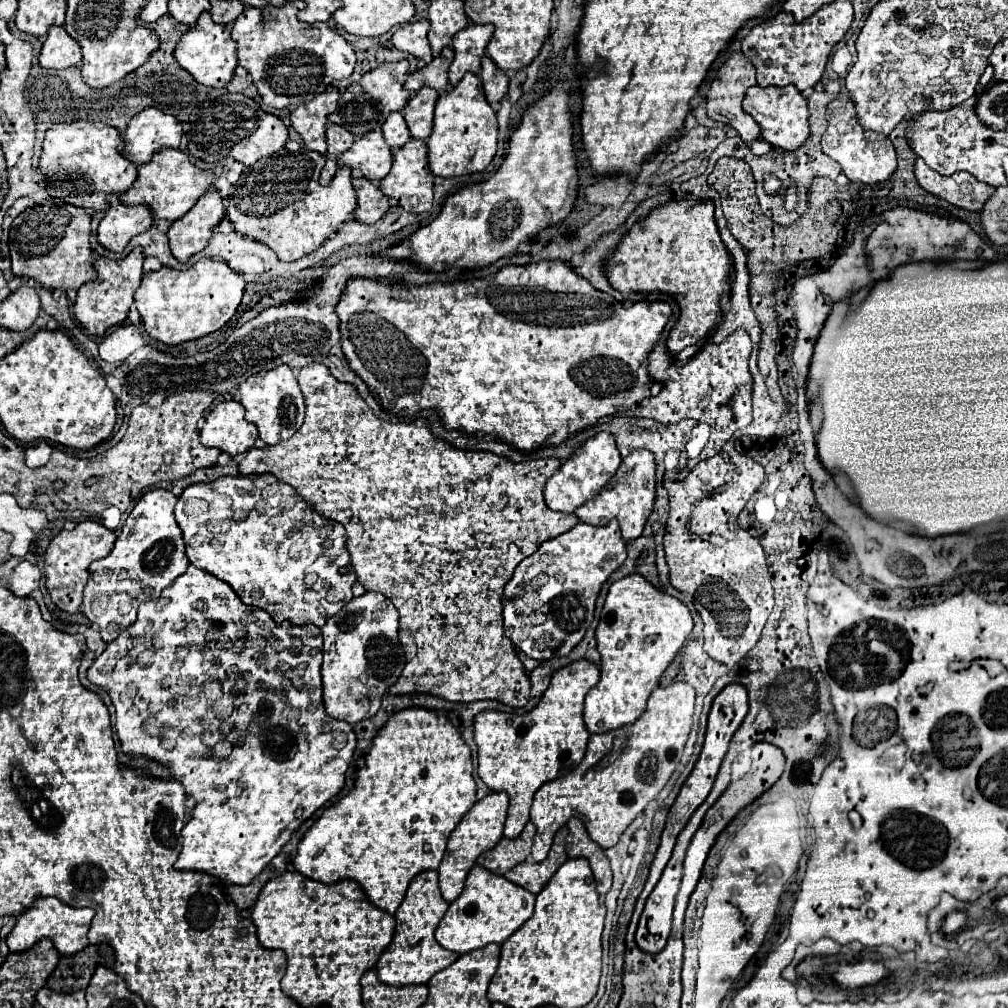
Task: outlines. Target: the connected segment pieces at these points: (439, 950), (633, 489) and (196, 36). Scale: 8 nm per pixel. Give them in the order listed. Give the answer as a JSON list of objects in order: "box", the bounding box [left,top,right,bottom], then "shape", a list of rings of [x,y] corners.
[{"box":[376,871,458,985],"shape":[[[422,871],[410,881],[410,887],[406,891],[406,897],[398,911],[394,913],[396,917],[396,931],[392,937],[392,943],[388,949],[380,955],[376,963],[376,971],[382,983],[386,985],[422,985],[428,983],[428,979],[452,965],[458,959],[458,953],[452,953],[444,947],[438,945],[434,939],[434,931],[444,917],[448,909],[448,903],[442,899],[440,889],[438,889],[438,873],[436,871]]]},{"box":[574,449,656,541],"shape":[[[646,449],[632,451],[628,457],[622,459],[616,475],[606,483],[606,487],[602,487],[602,495],[580,505],[574,511],[576,517],[584,523],[590,523],[590,525],[600,525],[600,523],[608,523],[610,519],[618,519],[618,523],[622,525],[622,539],[624,541],[632,541],[632,539],[640,537],[644,523],[646,523],[648,515],[652,513],[654,499],[656,499],[654,475],[656,475],[654,455]]]},{"box":[174,13,238,87],"shape":[[[202,13],[198,17],[196,25],[190,27],[182,35],[182,39],[178,41],[178,45],[174,49],[174,59],[198,83],[208,85],[208,87],[224,87],[232,79],[234,69],[238,65],[238,59],[236,59],[236,43],[232,39],[228,27],[214,23],[212,17],[210,17],[210,13]]]}]

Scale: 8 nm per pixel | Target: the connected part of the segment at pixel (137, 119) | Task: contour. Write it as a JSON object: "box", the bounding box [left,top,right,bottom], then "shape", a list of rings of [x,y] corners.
{"box":[122,107,182,165],"shape":[[[146,107],[128,123],[122,137],[122,155],[134,165],[150,161],[152,153],[160,147],[178,149],[182,137],[182,125],[176,117],[158,111],[156,107]]]}

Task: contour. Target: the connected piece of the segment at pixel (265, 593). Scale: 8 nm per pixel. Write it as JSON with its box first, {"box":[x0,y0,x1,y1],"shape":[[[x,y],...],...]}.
{"box":[176,473,356,627],"shape":[[[272,473],[226,475],[210,483],[194,483],[184,489],[176,503],[176,521],[182,529],[190,563],[226,581],[246,605],[264,609],[278,623],[314,623],[322,627],[352,599],[356,573],[346,549],[348,537],[344,527],[316,513],[292,485],[276,479]]]}

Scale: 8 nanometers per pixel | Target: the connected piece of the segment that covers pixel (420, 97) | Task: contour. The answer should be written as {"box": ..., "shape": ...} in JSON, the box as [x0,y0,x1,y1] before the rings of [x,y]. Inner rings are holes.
{"box":[402,87,438,139],"shape":[[[422,87],[404,107],[402,115],[414,139],[428,139],[432,133],[432,115],[438,99],[438,91]]]}

